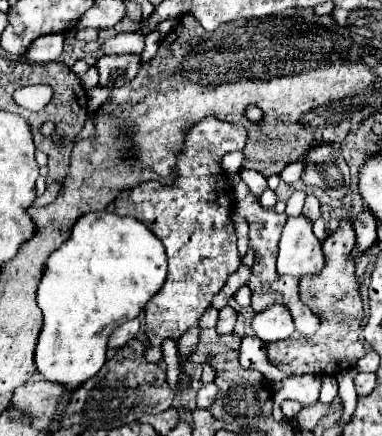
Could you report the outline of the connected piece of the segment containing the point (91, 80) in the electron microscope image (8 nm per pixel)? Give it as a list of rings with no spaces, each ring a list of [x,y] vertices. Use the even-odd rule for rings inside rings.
[[[90,66],[87,72],[81,77],[81,83],[86,90],[90,90],[99,83],[99,74],[95,66]]]

